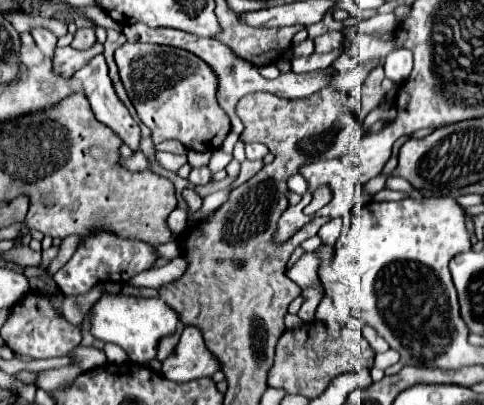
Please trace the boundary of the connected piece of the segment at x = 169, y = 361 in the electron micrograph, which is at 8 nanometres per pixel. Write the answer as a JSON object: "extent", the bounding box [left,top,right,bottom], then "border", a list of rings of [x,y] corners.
{"extent":[161,326,221,382],"border":[[[185,326],[179,344],[163,360],[161,374],[173,382],[187,382],[203,376],[211,376],[221,368],[219,360],[207,352],[201,332]]]}

